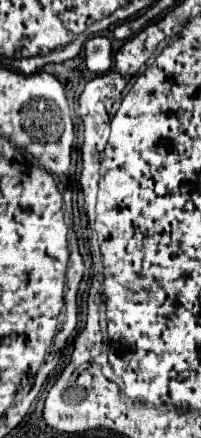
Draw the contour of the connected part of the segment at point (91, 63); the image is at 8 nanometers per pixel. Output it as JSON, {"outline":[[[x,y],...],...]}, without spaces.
{"outline":[[[91,37],[85,43],[85,63],[93,73],[105,73],[111,67],[111,41],[107,37]]]}

